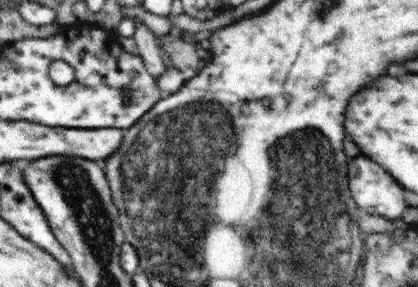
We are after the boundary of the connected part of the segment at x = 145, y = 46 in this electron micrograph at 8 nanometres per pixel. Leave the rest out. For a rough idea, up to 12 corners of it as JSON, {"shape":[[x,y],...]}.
{"shape":[[136,23],[133,39],[153,78],[164,72],[156,35]]}

